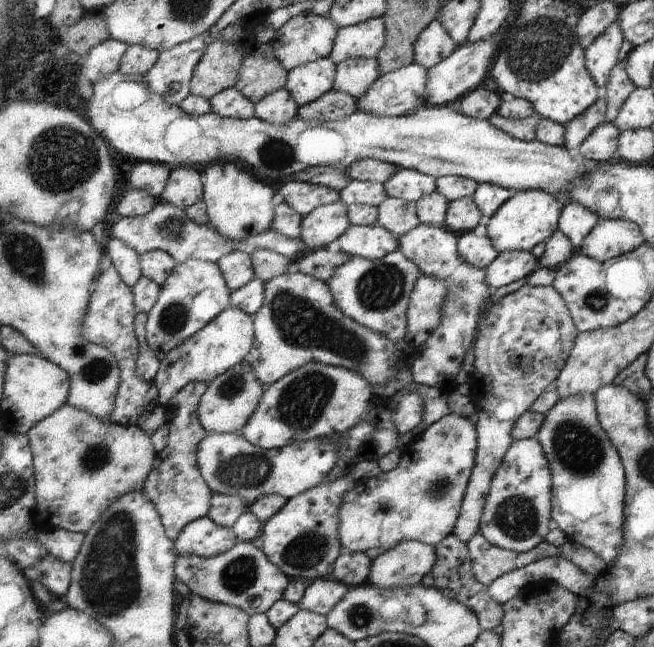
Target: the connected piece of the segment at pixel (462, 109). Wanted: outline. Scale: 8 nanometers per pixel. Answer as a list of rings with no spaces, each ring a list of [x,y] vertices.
[[[479,86],[458,99],[453,107],[459,113],[475,119],[489,119],[494,112],[497,112],[500,103],[497,93]]]

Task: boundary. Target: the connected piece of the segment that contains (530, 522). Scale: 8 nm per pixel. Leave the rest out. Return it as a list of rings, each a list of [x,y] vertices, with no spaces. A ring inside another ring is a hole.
[[[535,438],[514,440],[506,451],[498,470],[492,479],[488,496],[485,500],[482,516],[480,517],[479,533],[490,544],[499,549],[525,553],[545,541],[546,534],[551,530],[552,478],[548,459],[542,450],[541,444]]]

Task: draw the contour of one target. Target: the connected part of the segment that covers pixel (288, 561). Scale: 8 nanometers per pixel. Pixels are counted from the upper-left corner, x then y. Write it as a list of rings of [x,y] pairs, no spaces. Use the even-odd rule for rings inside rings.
[[[347,470],[344,476],[336,480],[326,476],[318,486],[287,499],[284,508],[263,524],[260,536],[254,542],[255,546],[291,580],[311,582],[330,578],[334,561],[344,551],[338,540],[338,512],[344,494],[350,492],[357,483],[352,472]]]

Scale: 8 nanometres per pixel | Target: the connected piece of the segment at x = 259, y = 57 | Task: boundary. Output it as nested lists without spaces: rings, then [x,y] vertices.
[[[271,43],[254,46],[244,56],[238,71],[235,87],[252,104],[258,104],[270,93],[284,89],[288,80],[288,71],[274,56]]]

